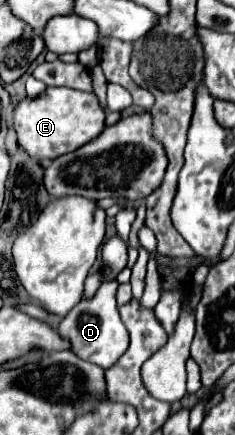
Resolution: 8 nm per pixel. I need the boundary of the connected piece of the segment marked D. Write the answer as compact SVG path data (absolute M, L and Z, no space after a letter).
M104 281L92 299L80 301L58 325L58 333L70 343L70 351L84 361L100 365L102 369L110 369L112 365L116 365L128 349L128 331L124 329L124 323L118 315L116 289L118 281Z

